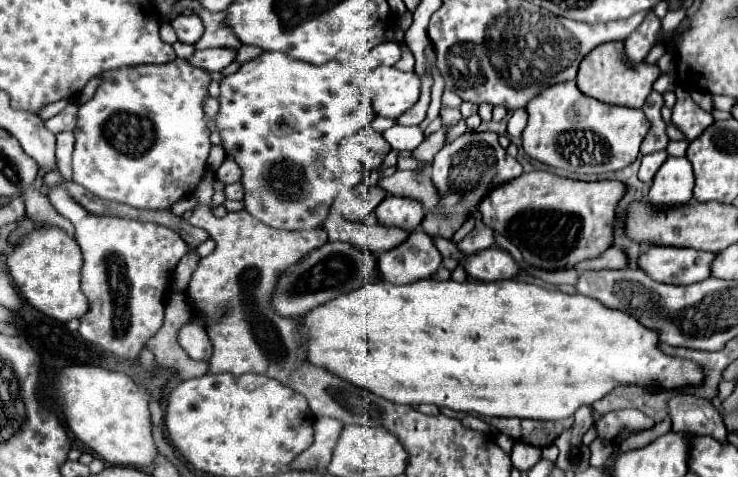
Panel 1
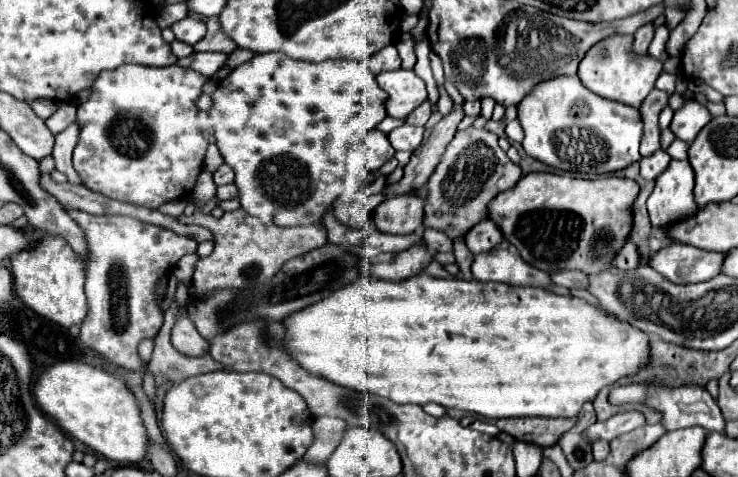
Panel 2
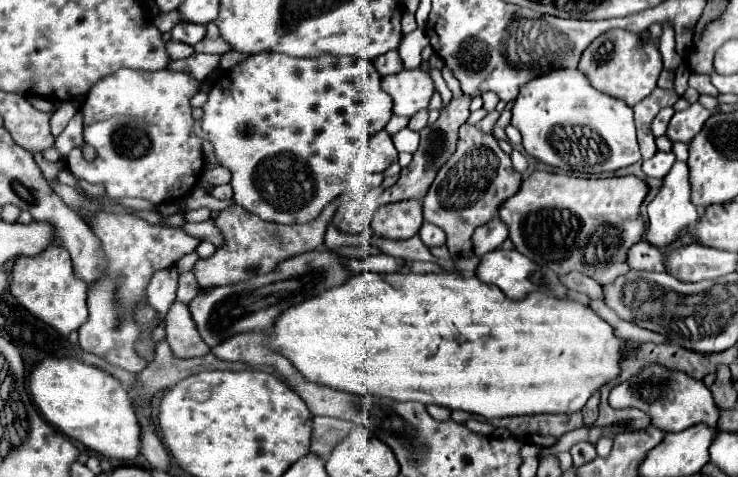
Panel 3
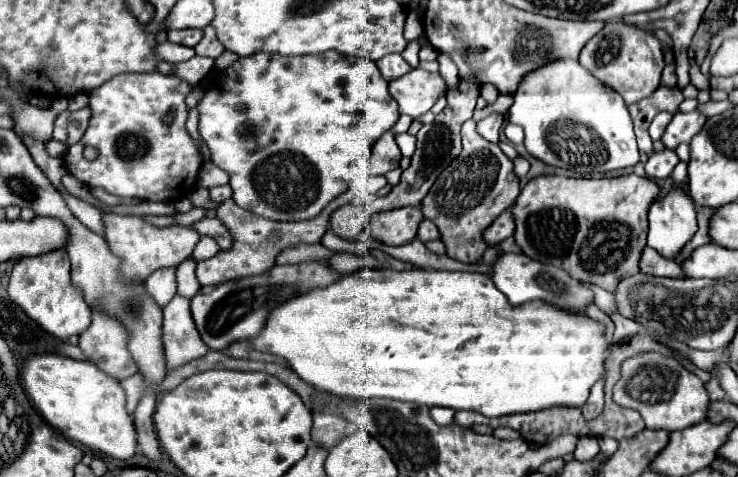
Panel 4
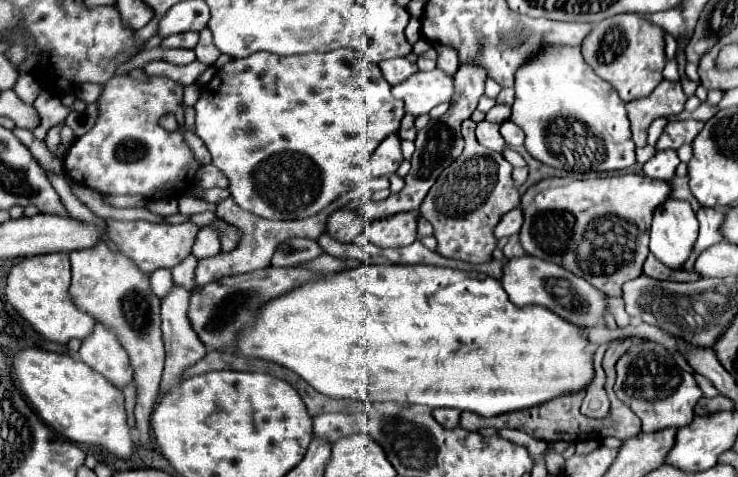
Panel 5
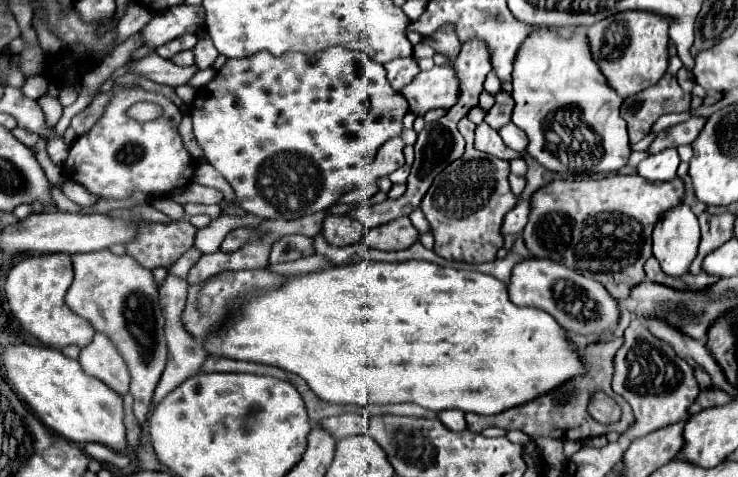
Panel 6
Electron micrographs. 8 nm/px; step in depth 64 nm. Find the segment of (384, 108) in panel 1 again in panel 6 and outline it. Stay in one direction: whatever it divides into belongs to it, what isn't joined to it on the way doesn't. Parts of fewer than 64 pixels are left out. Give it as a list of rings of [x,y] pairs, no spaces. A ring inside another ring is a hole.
[[[434,66],[428,72],[420,72],[404,90],[404,98],[410,110],[424,114],[430,108],[450,108],[460,98],[460,80],[452,66]]]

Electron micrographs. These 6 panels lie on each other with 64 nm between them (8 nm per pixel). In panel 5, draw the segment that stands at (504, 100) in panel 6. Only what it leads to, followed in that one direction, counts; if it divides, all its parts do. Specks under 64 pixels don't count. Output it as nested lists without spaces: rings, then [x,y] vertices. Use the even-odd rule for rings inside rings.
[[[496,104],[488,114],[486,114],[486,120],[492,122],[492,124],[502,124],[510,118],[510,106],[506,104]]]

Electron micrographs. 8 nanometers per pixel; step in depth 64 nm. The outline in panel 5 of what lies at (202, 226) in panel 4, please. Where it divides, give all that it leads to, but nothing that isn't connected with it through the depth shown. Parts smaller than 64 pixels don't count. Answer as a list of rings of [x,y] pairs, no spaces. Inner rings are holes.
[[[218,220],[218,230],[220,230],[220,242],[222,242],[222,250],[224,252],[230,252],[238,246],[240,238],[242,238],[242,232],[236,228],[236,226],[230,226],[222,220]]]

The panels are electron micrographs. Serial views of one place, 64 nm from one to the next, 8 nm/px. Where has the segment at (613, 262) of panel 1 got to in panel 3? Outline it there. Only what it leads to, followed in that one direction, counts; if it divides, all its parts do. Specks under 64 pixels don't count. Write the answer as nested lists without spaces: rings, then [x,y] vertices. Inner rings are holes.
[[[638,242],[636,246],[632,246],[630,254],[628,254],[628,264],[634,270],[648,270],[648,272],[666,272],[666,264],[664,264],[664,254],[660,250],[656,250],[654,246],[646,244],[646,242]]]

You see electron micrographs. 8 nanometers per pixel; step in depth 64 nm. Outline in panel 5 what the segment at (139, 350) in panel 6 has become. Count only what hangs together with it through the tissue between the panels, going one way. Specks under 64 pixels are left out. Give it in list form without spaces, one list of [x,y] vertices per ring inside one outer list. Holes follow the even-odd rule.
[[[104,242],[90,250],[76,250],[72,260],[72,286],[70,298],[78,310],[90,314],[96,322],[104,324],[116,334],[122,348],[130,356],[136,386],[136,428],[140,442],[148,446],[150,414],[158,398],[158,386],[164,370],[164,342],[160,330],[160,300],[150,290],[150,276],[138,270],[138,266],[124,254],[114,254]],[[150,290],[150,292],[148,292]]]

